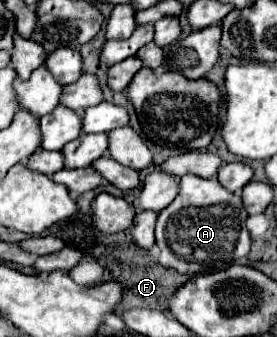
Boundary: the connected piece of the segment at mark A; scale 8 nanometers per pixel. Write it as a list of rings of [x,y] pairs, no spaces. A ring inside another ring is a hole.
[[[181,176],[177,198],[157,216],[155,244],[161,250],[159,264],[191,276],[221,270],[249,254],[251,238],[245,222],[247,214],[239,194],[229,194],[215,178]]]

